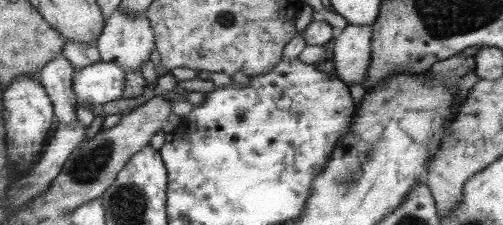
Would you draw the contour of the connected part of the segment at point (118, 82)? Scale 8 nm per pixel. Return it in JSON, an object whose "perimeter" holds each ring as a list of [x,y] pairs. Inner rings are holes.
{"perimeter":[[[101,60],[81,68],[72,75],[71,90],[79,106],[101,106],[121,99],[125,87],[125,72],[115,63]]]}

